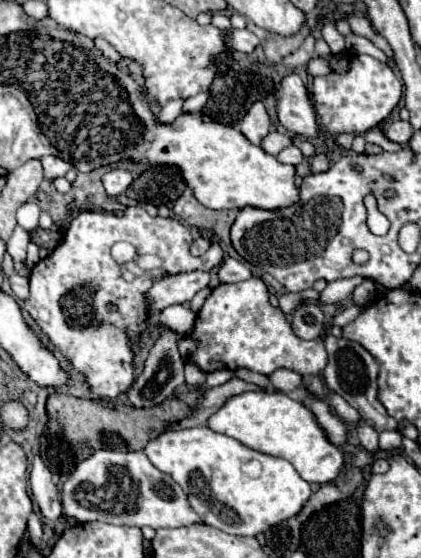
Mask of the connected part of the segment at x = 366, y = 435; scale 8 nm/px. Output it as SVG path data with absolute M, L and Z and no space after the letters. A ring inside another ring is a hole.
M360 419L356 425L356 431L366 449L378 449L378 431L374 427L370 427L364 419Z

